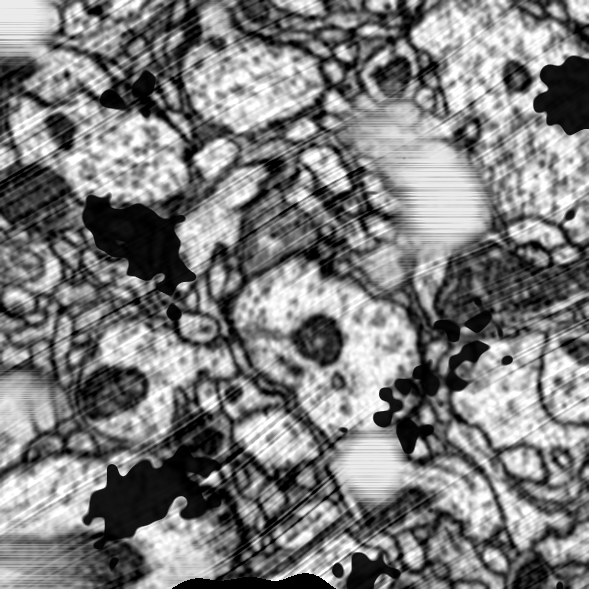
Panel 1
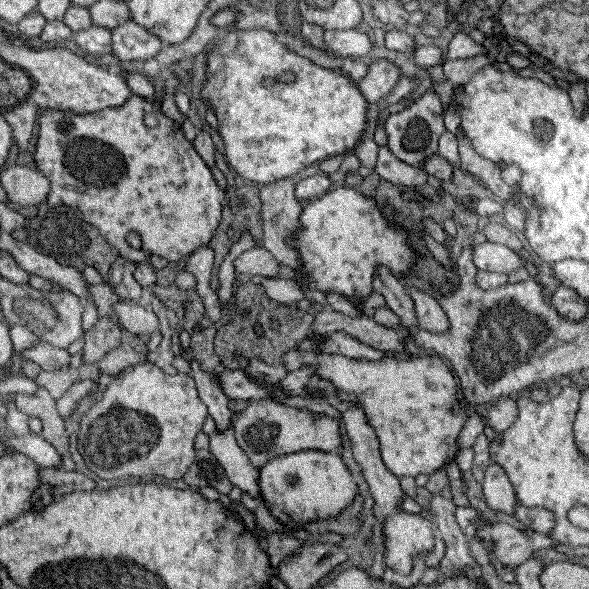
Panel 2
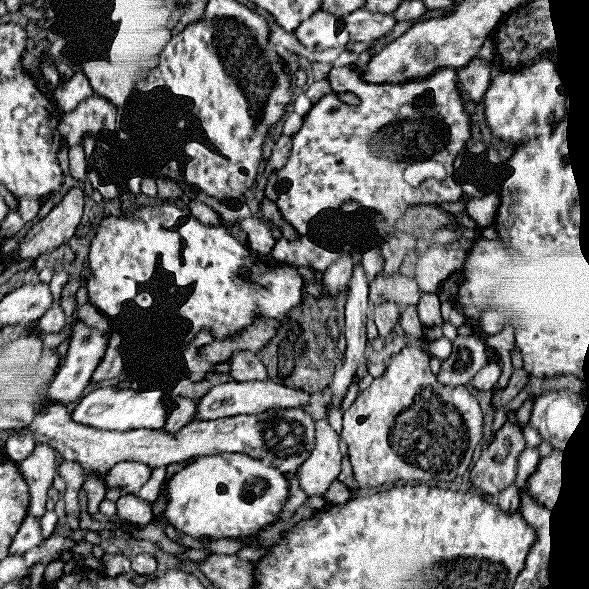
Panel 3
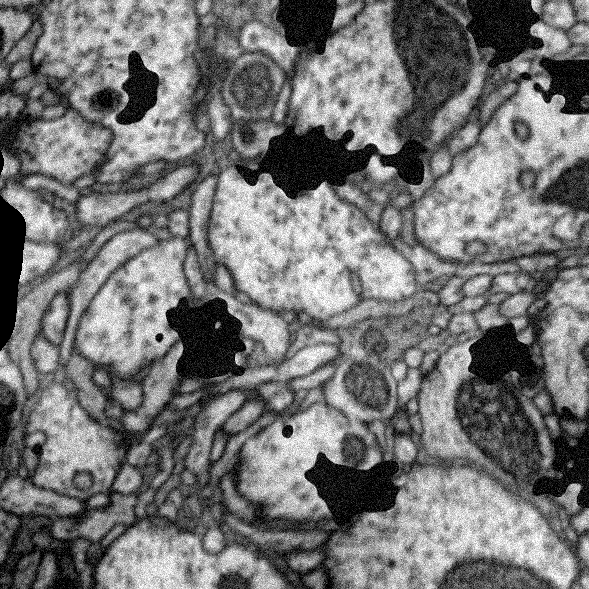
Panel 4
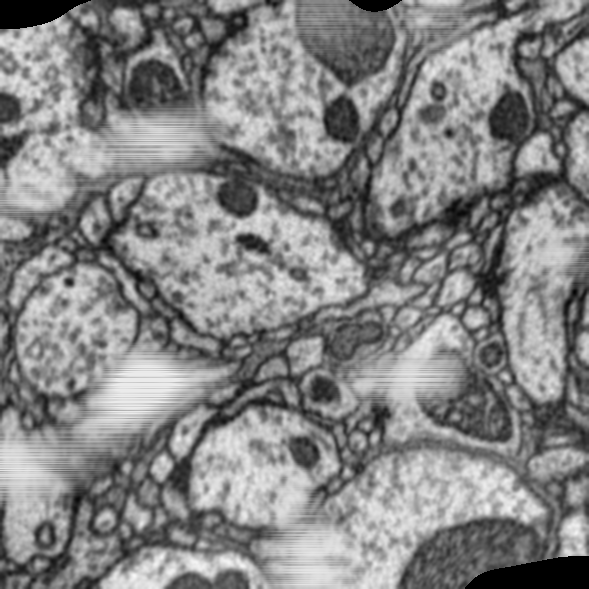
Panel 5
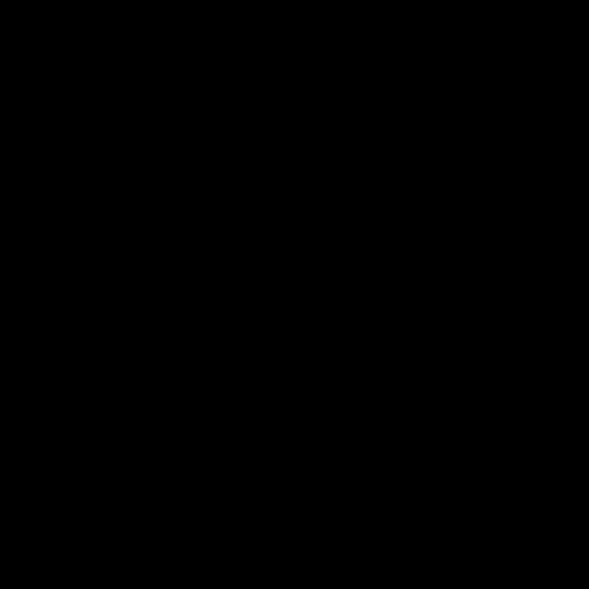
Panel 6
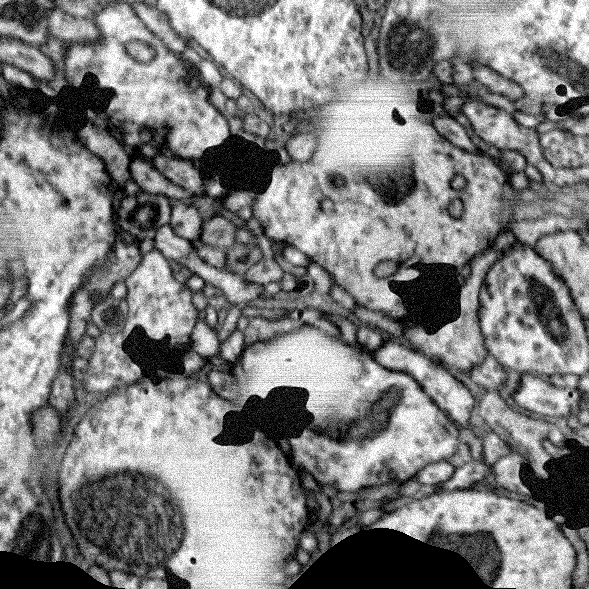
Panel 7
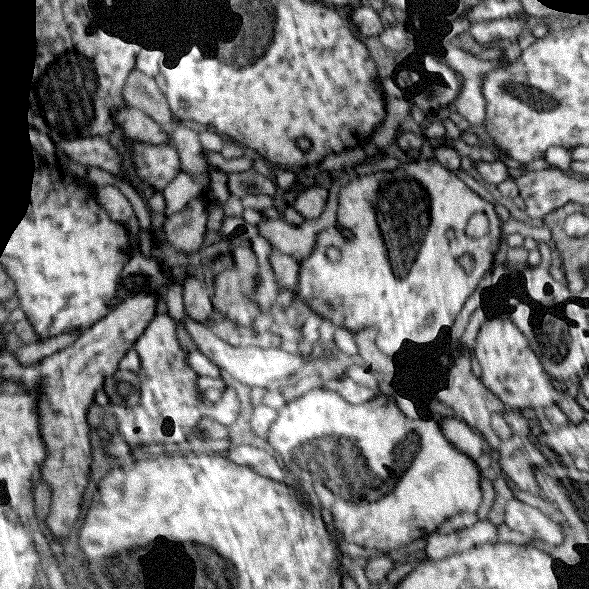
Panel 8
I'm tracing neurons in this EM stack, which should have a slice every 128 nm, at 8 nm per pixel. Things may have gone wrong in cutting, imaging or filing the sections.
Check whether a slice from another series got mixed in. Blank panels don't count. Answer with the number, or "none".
none

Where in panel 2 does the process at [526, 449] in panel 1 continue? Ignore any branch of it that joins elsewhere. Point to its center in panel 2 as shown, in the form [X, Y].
[537, 519]

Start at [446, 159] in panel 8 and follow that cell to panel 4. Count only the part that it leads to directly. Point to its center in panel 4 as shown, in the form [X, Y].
[200, 205]

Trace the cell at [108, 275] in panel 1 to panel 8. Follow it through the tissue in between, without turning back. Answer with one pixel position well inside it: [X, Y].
[226, 331]

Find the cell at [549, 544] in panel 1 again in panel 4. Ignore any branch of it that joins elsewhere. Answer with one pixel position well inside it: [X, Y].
[95, 524]

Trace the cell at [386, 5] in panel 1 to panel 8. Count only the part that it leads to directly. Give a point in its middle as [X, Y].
[367, 20]

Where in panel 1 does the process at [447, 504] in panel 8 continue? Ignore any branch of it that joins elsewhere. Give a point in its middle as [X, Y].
[275, 441]

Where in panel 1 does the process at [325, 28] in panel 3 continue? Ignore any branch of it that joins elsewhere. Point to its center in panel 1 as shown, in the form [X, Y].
[78, 21]

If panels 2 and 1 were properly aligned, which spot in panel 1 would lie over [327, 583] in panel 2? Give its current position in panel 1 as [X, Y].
[323, 535]

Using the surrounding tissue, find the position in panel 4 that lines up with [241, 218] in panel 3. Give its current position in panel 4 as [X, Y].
[372, 204]

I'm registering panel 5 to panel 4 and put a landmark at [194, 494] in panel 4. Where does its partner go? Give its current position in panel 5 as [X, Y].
[178, 511]

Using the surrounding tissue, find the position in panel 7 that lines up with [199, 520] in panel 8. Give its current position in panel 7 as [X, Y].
[158, 449]

